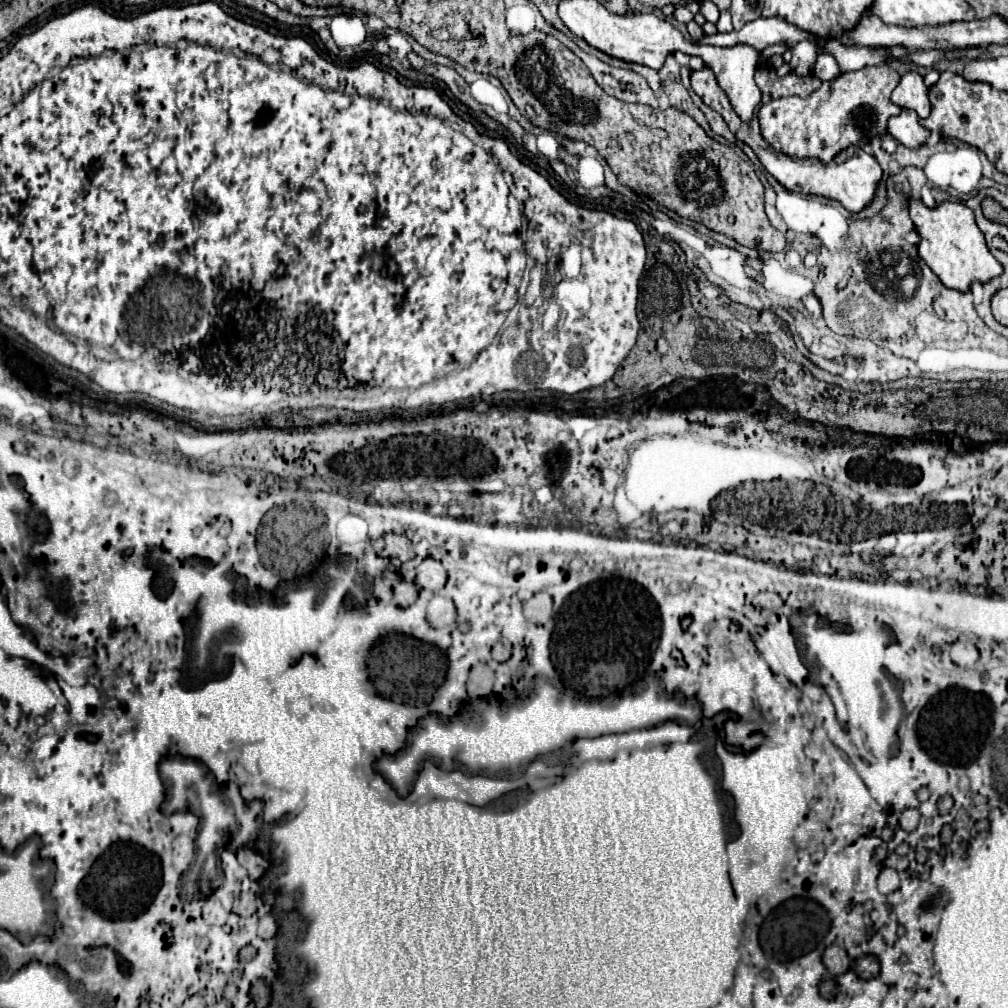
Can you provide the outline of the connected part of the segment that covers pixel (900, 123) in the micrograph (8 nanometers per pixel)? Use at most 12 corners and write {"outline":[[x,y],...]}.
{"outline":[[904,108],[888,122],[906,148],[920,148],[930,132],[920,126],[916,112]]}

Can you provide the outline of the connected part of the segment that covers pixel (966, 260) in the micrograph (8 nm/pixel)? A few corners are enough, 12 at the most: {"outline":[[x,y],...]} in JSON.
{"outline":[[910,202],[918,252],[946,288],[1004,272],[974,212]]}

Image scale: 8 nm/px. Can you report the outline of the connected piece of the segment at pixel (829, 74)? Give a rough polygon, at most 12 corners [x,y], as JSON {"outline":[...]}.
{"outline":[[818,56],[812,74],[822,82],[840,74],[832,56]]}

